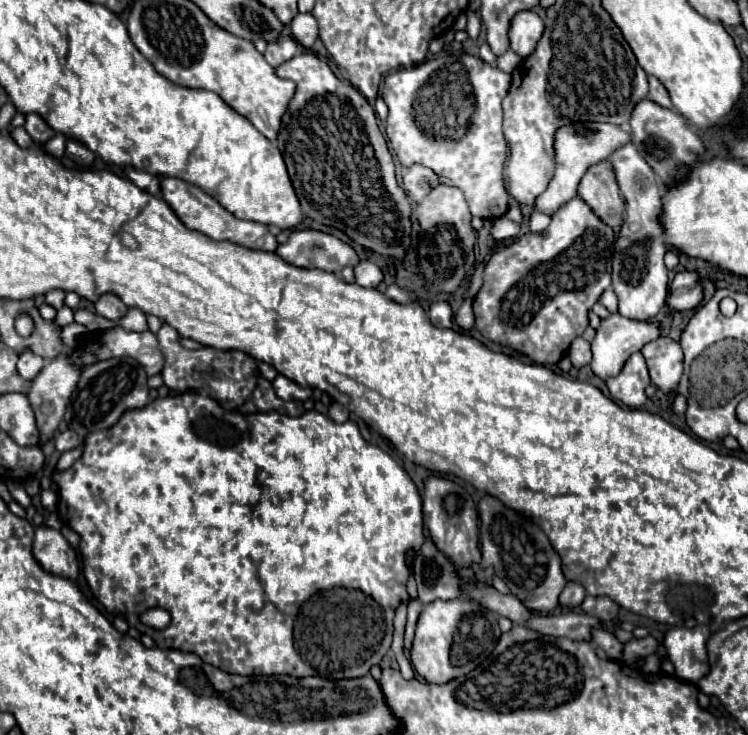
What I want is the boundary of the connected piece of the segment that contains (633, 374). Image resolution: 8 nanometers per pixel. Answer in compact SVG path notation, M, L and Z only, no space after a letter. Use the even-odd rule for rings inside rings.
M641 352L631 354L617 376L607 378L607 388L611 398L627 404L629 408L641 408L645 404L647 400L645 388L649 384L651 384L651 378Z

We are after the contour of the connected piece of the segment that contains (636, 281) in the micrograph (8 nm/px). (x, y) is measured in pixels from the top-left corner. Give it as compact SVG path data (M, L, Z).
M629 142L611 154L611 164L627 202L627 218L621 226L615 242L613 256L613 290L619 298L619 314L631 320L651 320L665 306L667 296L667 268L663 256L667 252L665 228L659 220L663 210L665 188L651 166L637 154L637 148Z

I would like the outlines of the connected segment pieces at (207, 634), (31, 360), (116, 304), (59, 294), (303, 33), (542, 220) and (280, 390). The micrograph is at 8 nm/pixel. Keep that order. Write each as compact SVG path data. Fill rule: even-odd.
M195 392L173 394L157 398L141 410L129 410L129 414L123 414L115 426L89 434L89 438L85 438L83 456L69 470L61 474L55 472L53 478L59 486L57 512L61 520L81 536L79 550L83 556L83 572L93 596L109 614L123 614L129 626L135 626L141 634L149 634L159 648L195 652L203 662L209 662L229 674L293 674L297 678L321 676L329 680L361 678L369 674L369 668L379 664L391 648L395 610L401 602L409 600L407 580L413 570L407 566L407 554L411 550L419 552L425 542L421 496L411 476L387 452L363 440L355 422L349 420L337 424L315 410L297 418L279 412L239 414L223 410L209 396L199 396ZM305 600L307 618L301 618ZM149 608L165 608L171 614L169 626L153 630L151 626L139 624L139 614Z
M25 350L17 362L17 370L25 380L33 380L43 366L45 366L45 360L41 356L33 354L31 350Z
M103 294L97 302L95 302L95 310L99 316L107 318L107 320L121 320L127 314L127 306L115 296L115 294Z
M51 290L49 294L45 294L45 302L49 306L53 306L55 310L61 310L63 308L63 298L65 298L65 292L63 290Z
M297 14L291 22L291 34L297 42L301 42L305 48L311 48L313 42L319 38L317 32L317 20L311 14Z
M533 210L531 218L529 218L529 226L533 232L543 232L549 226L549 222L551 222L551 216L541 210Z
M281 374L273 380L273 388L281 400L303 400L303 398L307 398L305 388L301 388L299 384L295 384L293 380L289 380Z

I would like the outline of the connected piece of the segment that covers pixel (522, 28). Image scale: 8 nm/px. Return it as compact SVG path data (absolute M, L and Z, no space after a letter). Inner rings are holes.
M533 10L517 12L509 22L509 48L517 56L527 58L541 38L541 30L543 20Z

